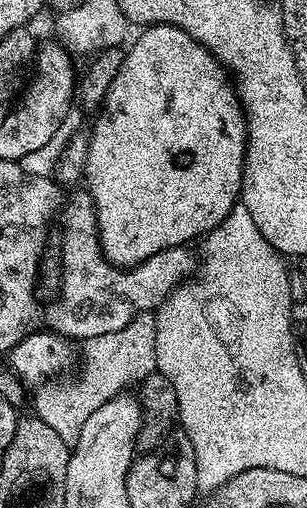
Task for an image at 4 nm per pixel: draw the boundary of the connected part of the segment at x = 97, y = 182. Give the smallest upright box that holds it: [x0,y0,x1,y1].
[83,24,248,268]

